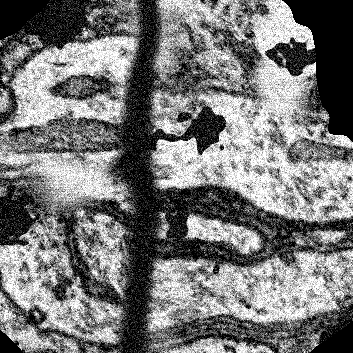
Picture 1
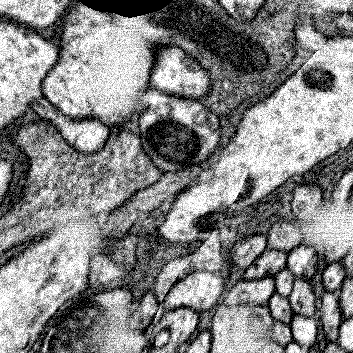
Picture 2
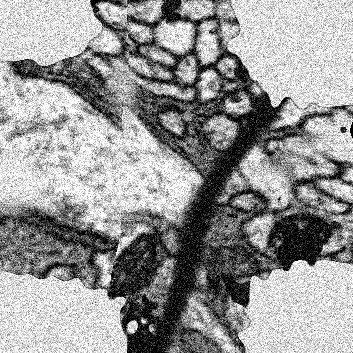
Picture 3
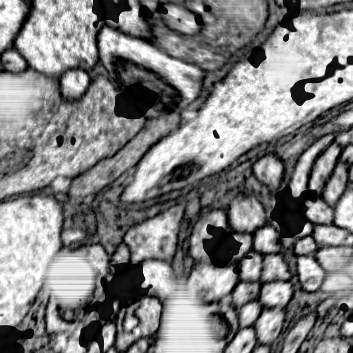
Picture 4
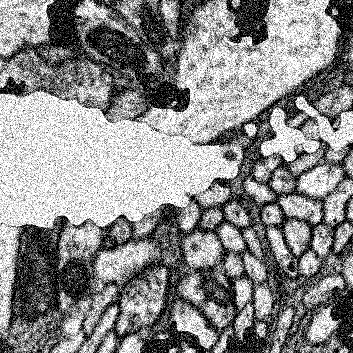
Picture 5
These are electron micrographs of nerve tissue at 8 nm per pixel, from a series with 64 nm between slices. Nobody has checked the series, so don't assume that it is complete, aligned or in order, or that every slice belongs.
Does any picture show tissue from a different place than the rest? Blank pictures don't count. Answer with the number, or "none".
1

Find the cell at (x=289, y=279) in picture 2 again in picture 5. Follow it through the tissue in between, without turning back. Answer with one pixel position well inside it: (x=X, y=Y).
(x=231, y=238)

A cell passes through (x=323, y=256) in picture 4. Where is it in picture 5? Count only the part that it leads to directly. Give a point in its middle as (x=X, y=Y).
(x=297, y=234)

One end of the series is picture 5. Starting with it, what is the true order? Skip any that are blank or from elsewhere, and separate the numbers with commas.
5, 3, 4, 2

